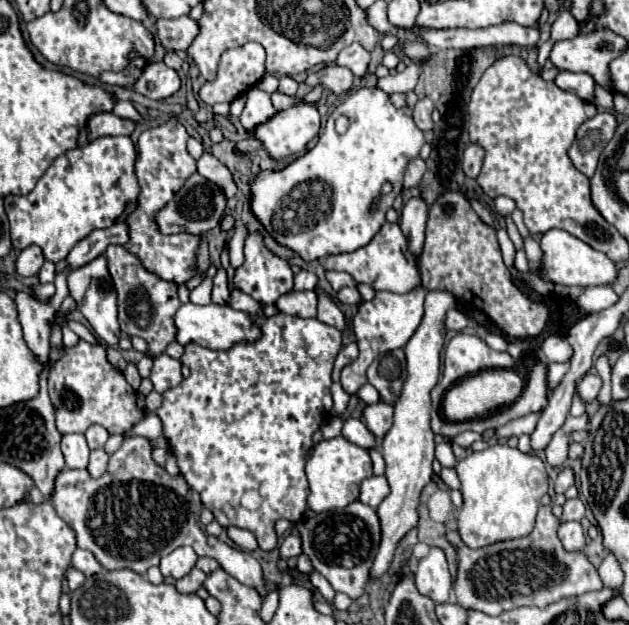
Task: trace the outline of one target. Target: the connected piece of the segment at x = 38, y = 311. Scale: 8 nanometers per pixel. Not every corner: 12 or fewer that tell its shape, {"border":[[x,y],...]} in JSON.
{"border":[[72,267],[56,275],[56,293],[40,303],[16,293],[18,317],[28,347],[48,361],[48,323],[69,295]]}

